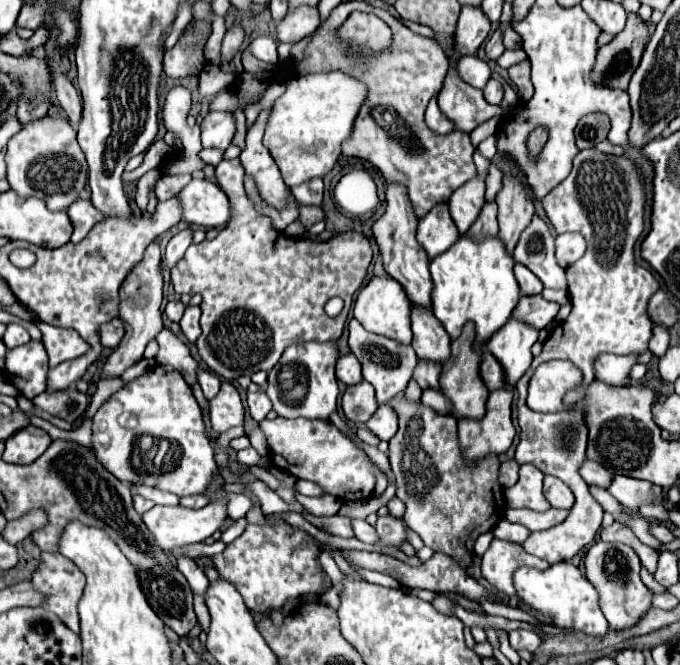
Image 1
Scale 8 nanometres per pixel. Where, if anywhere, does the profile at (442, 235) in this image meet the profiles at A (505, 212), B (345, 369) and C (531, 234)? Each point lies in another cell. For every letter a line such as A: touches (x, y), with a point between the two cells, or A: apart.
A: apart
B: apart
C: apart

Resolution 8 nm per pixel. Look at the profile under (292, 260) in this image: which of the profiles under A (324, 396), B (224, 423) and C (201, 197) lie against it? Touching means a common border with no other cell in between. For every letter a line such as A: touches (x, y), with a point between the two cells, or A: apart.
A: touches (300, 342)
B: touches (226, 379)
C: touches (229, 201)

